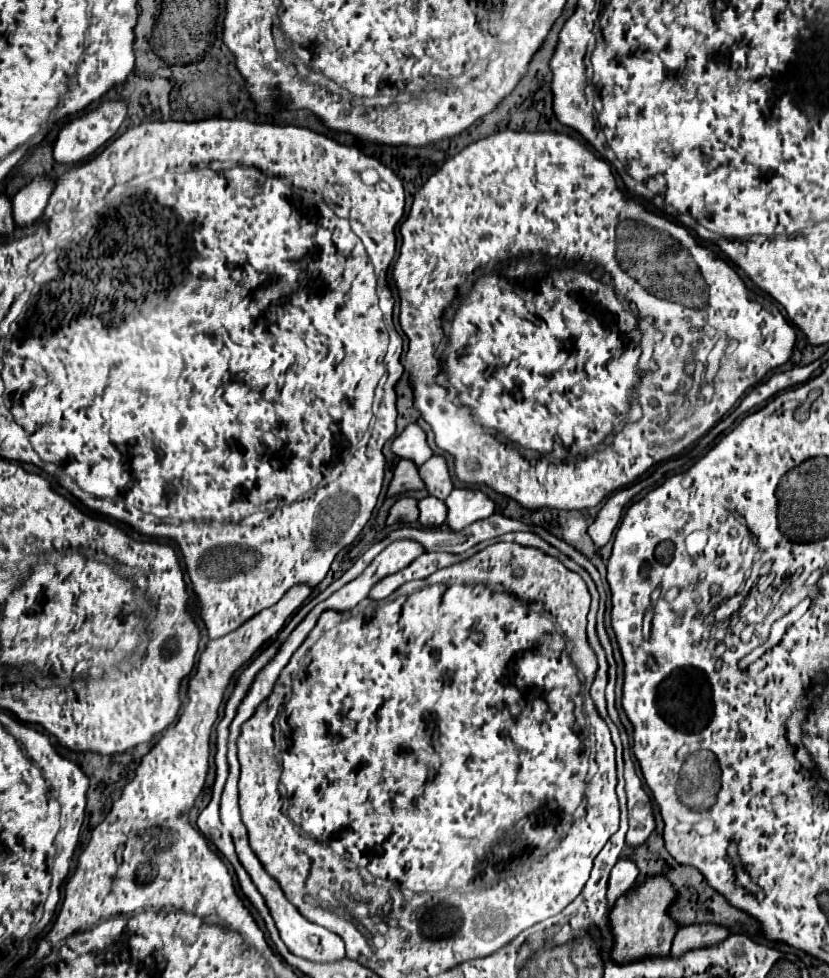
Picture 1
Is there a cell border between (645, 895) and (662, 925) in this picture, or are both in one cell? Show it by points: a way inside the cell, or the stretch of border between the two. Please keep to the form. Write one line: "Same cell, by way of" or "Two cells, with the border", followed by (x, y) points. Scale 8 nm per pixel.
Same cell, by way of (666, 923)

